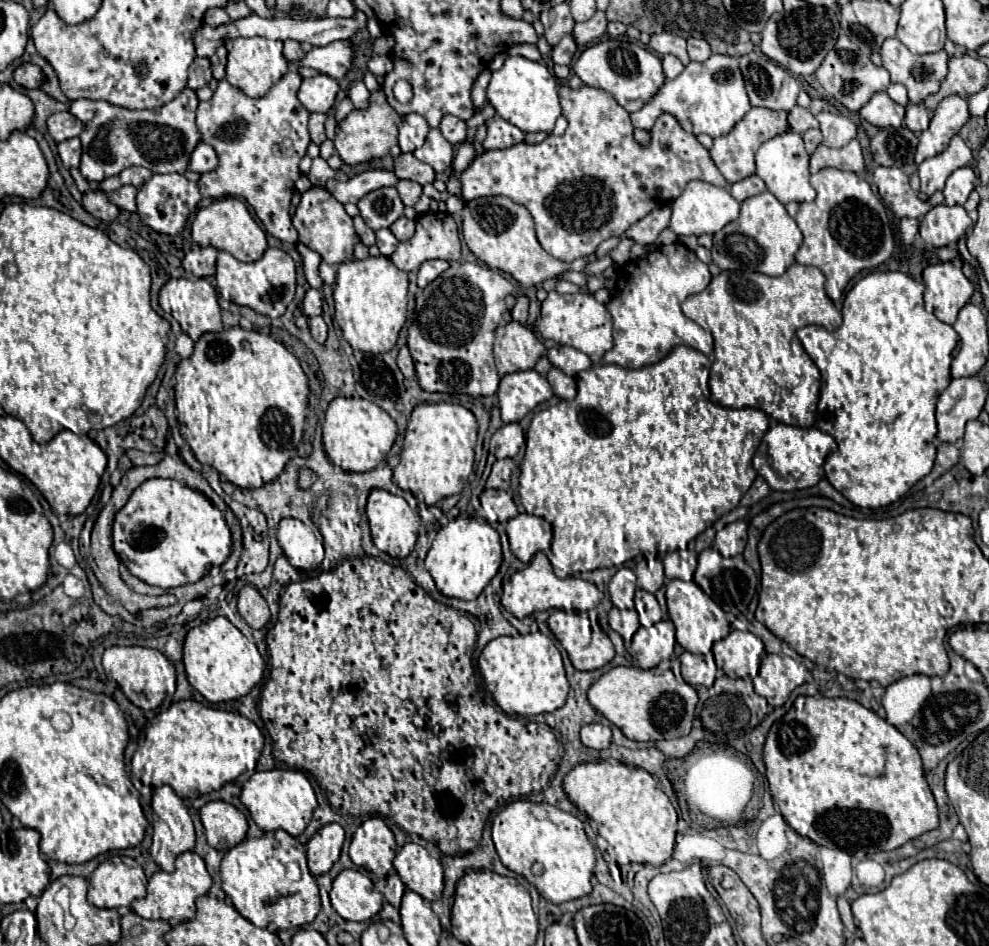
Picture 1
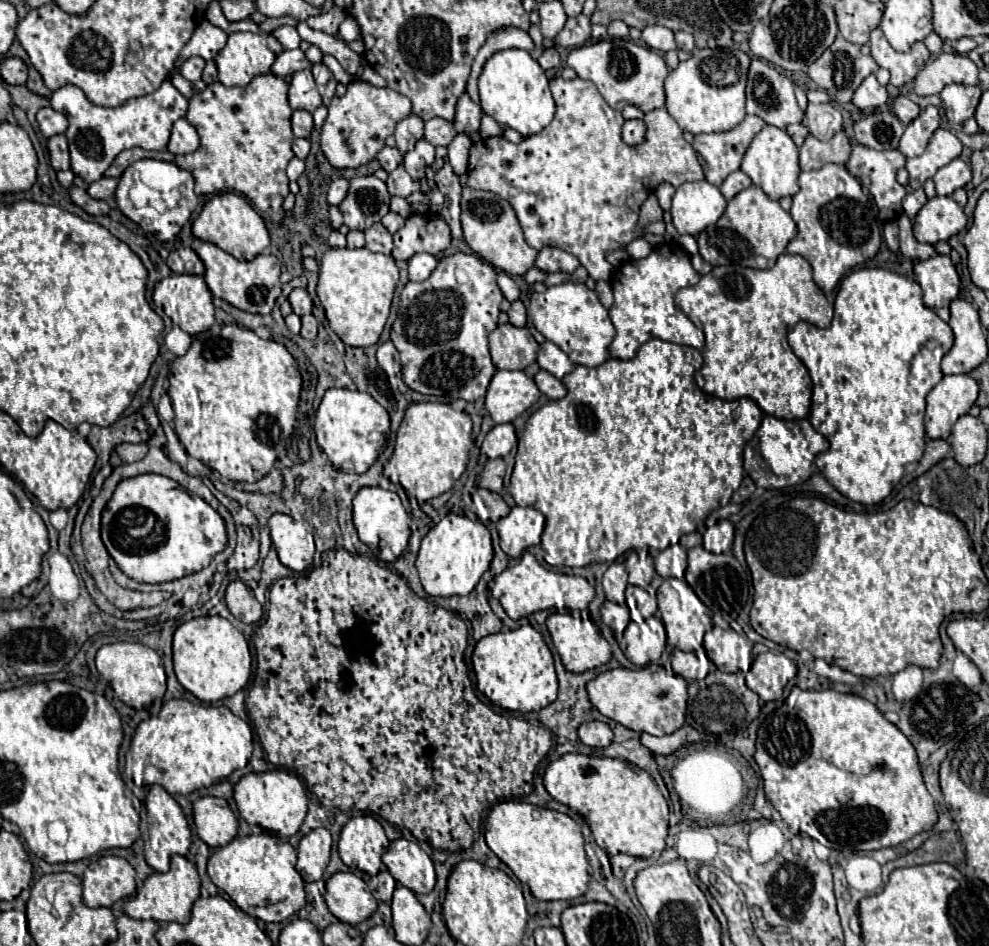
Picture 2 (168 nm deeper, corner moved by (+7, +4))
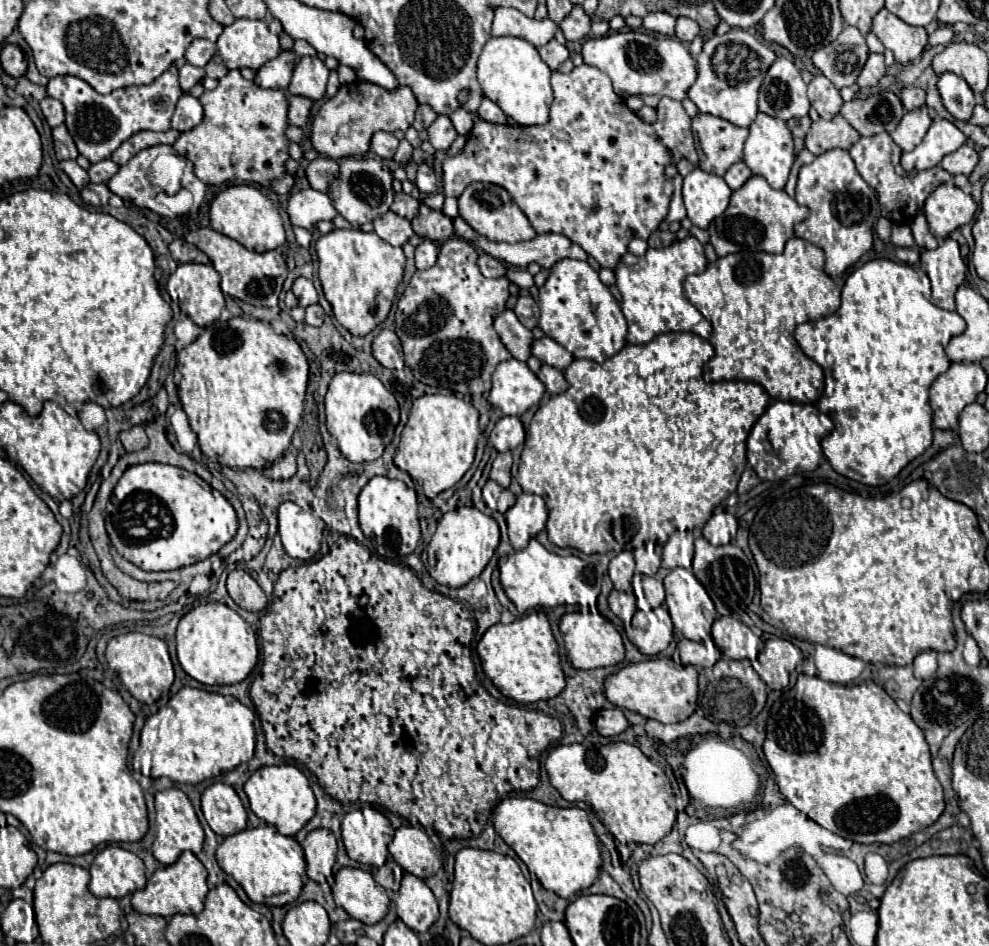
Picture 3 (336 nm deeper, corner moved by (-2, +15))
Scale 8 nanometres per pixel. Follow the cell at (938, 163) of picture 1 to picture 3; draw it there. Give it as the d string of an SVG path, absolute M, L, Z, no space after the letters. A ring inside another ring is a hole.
M935 117L923 141L913 151L903 153L901 167L905 171L925 171L937 167L945 155L959 149L965 141L967 137L957 127L953 127L951 121Z

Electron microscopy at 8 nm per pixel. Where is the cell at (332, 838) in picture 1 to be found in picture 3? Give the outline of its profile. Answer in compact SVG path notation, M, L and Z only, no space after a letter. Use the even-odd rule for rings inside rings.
M313 829L303 843L309 879L323 883L333 869L337 841L329 829Z

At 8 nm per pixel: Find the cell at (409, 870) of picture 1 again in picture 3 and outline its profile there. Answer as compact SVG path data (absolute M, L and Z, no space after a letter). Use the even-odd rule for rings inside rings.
M399 827L389 843L393 859L411 875L429 879L441 869L441 859L427 833L417 827Z

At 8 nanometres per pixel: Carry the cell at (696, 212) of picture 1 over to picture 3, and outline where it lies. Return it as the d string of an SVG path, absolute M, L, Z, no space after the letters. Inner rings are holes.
M695 167L683 179L683 201L689 221L701 229L707 229L707 225L727 209L731 193L733 191L723 177Z

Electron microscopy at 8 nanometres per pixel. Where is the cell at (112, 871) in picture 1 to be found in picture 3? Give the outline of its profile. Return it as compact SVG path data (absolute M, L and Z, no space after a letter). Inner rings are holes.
M119 845L105 847L91 863L89 873L91 873L89 891L95 897L121 899L145 887L143 861L135 853Z

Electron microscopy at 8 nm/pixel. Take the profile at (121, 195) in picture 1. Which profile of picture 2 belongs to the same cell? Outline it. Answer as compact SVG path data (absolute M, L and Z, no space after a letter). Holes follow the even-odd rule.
M102 176L100 180L92 182L92 184L88 186L88 190L86 190L86 192L88 192L92 198L112 200L114 190L116 190L116 184L118 184L118 180L116 180L116 178L106 178L106 176Z

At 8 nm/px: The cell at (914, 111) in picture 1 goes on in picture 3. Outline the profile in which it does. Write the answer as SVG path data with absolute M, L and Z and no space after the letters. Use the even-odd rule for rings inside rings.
M905 87L901 91L901 101L903 101L903 107L907 111L919 109L919 107L925 105L925 91L919 89L919 87Z

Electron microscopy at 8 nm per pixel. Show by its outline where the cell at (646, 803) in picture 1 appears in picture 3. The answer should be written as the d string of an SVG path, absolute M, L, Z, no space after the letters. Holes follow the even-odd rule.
M571 743L571 745L559 745L555 747L547 761L545 761L549 781L551 785L563 795L567 801L585 801L593 805L597 817L601 823L607 827L609 833L619 843L649 843L655 845L659 843L675 825L677 819L677 805L675 805L675 795L671 789L671 783L665 775L665 771L655 765L649 757L641 753L639 747L629 745L629 743L609 743L609 745L583 745L583 743Z

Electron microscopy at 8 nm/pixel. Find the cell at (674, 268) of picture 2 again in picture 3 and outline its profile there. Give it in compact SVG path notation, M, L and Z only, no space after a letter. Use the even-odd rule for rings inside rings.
M685 237L663 249L647 249L643 257L627 253L615 267L617 289L621 291L621 309L629 325L627 343L643 345L659 333L687 331L703 339L711 335L711 323L689 303L683 293L683 281L691 273L703 273L707 259L703 245L695 237Z

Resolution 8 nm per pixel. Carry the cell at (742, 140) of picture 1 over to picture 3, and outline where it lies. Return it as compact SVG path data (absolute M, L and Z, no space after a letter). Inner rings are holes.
M699 113L693 117L693 133L701 145L701 169L723 175L733 163L743 159L747 127L737 127L721 117Z

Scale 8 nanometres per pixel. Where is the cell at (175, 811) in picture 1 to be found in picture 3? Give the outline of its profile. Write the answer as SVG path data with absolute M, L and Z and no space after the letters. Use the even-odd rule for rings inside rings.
M171 787L171 789L165 789L165 791L159 791L155 793L155 809L156 809L156 821L154 827L155 841L153 841L153 855L157 861L161 861L163 865L171 865L177 861L177 857L183 853L183 851L193 851L195 855L201 851L203 847L205 834L199 819L189 801L189 797L177 789L177 787Z

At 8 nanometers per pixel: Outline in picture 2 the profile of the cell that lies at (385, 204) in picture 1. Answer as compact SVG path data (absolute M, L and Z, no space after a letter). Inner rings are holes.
M376 176L350 178L348 194L338 204L344 224L350 230L366 230L388 214L390 194L386 184Z

